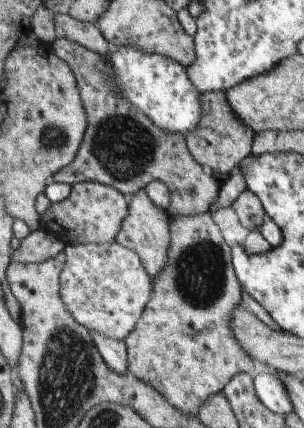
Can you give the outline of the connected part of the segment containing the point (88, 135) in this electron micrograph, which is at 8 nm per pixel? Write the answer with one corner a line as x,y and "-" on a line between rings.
61,37
51,46
55,55
71,67
88,119
73,163
57,171
51,182
71,186
86,181
99,182
114,187
125,197
131,197
133,193
145,189
150,181
161,181
167,185
171,195
171,203
167,207
171,213
192,216
212,209
219,199
220,183
213,174
205,173
203,166
193,159
184,136
161,131
145,117
145,113
119,97
107,81
105,59
101,54

